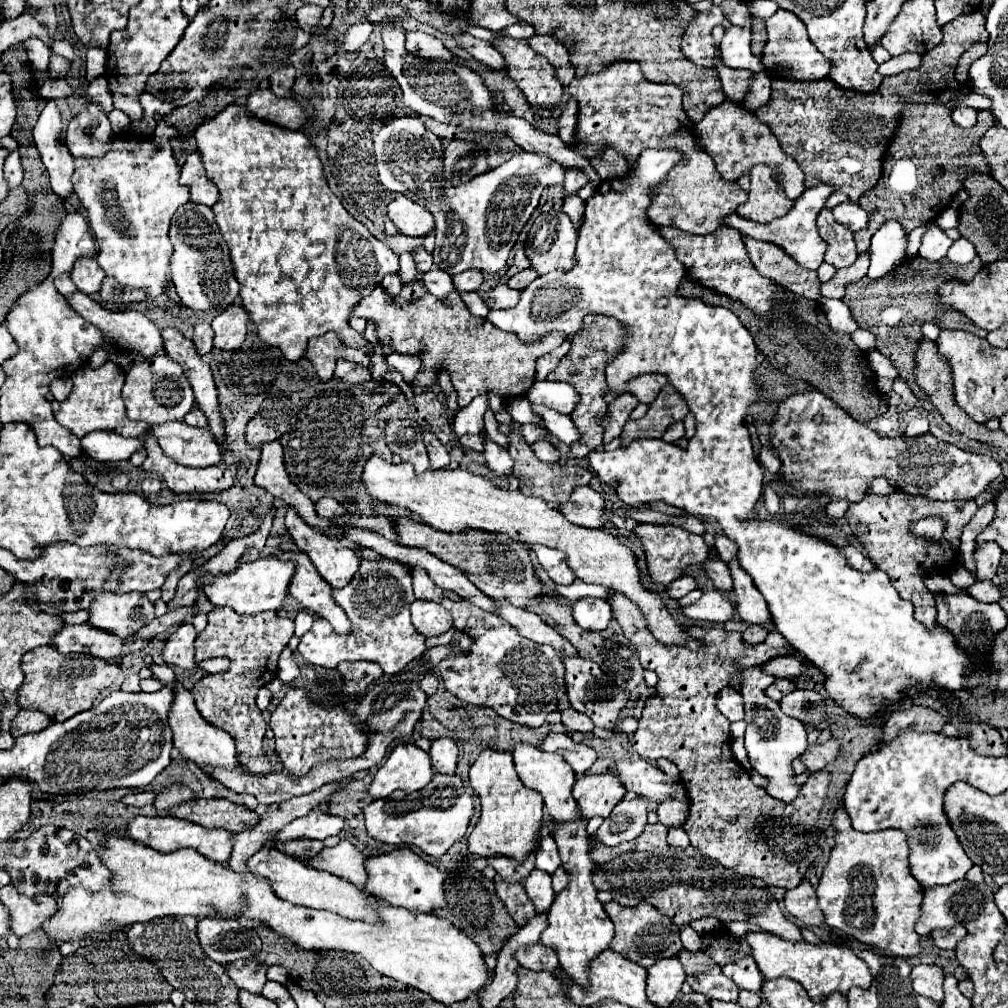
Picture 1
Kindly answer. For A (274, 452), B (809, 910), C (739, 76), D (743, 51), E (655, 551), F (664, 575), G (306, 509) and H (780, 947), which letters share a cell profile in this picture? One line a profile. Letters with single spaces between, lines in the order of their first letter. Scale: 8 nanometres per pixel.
A G
B
C
D
E F
H

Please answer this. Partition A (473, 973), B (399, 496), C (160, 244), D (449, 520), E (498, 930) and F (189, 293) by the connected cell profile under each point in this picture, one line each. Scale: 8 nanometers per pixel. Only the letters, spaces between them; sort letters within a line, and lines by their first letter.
A
B D
C
E
F

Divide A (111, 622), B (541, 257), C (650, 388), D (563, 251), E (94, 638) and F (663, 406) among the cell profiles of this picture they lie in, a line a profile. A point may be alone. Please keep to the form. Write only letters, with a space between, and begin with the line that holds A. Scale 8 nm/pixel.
A
B D
C
E
F

